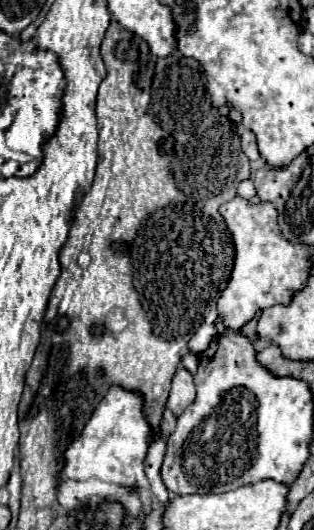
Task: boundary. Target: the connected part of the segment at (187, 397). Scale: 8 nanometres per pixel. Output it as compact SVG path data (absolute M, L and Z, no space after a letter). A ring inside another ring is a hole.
M179 367L175 377L173 377L173 383L171 383L171 393L169 393L167 409L177 417L193 403L193 399L195 399L193 375L185 367Z

